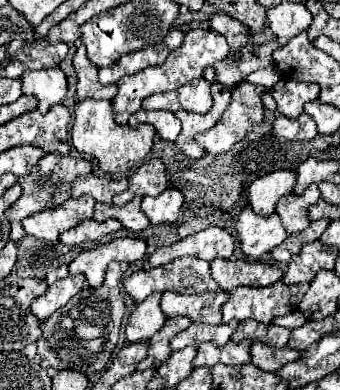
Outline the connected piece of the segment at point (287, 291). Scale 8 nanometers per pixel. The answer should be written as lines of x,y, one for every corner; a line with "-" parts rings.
278,281
270,287
236,287
230,291
230,299
222,305
222,323
232,319
254,319
268,325
274,317
298,309
298,303
302,301
308,287
308,283
286,285
284,281

